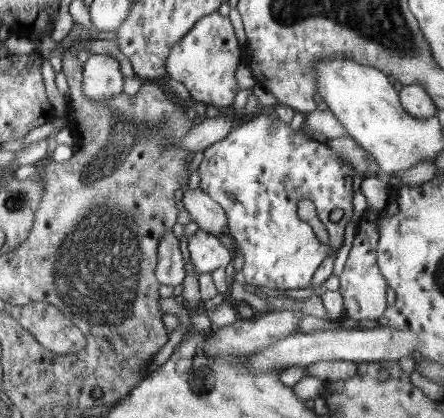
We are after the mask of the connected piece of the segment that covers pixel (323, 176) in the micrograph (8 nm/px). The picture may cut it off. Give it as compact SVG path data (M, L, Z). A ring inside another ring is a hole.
M250 115L218 143L212 143L206 147L202 163L198 167L200 175L200 187L206 195L210 195L226 213L226 233L234 239L238 253L242 255L242 275L244 283L250 287L266 287L276 291L296 291L296 289L308 289L312 275L328 259L330 253L338 253L338 249L344 243L344 227L352 217L352 175L356 169L346 163L342 157L334 157L332 151L310 137L306 137L302 131L292 131L288 123L272 121L266 115ZM300 199L310 199L316 207L318 219L322 221L326 233L328 233L328 245L322 245L316 235L312 233L312 227L298 219L296 215L296 203ZM334 209L340 209L342 215L338 221L330 221L330 213Z

